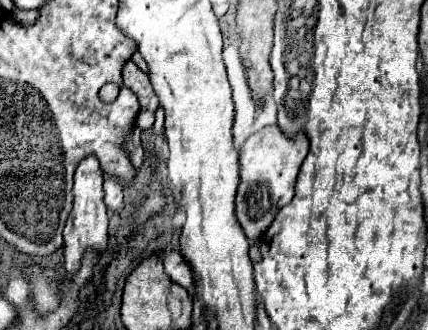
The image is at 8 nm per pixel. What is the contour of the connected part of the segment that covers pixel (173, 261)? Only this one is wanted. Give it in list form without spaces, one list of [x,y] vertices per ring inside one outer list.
[[[166,249],[160,253],[160,259],[164,261],[164,271],[170,277],[170,281],[190,291],[194,285],[194,279],[192,279],[192,271],[190,271],[188,263],[182,259],[180,251]]]

